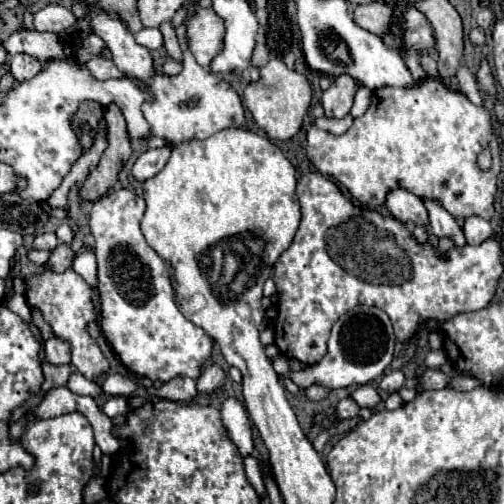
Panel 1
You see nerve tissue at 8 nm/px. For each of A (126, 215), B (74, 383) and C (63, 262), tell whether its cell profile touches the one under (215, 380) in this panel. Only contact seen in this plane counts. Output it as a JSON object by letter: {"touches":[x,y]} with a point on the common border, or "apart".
{"A":{"touches":[202,369]},"B":"apart","C":"apart"}

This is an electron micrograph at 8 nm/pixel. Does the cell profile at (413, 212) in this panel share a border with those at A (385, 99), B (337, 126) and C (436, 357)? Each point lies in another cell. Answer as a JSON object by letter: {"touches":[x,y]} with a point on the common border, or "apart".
{"A":{"touches":[404,188]},"B":"apart","C":"apart"}

